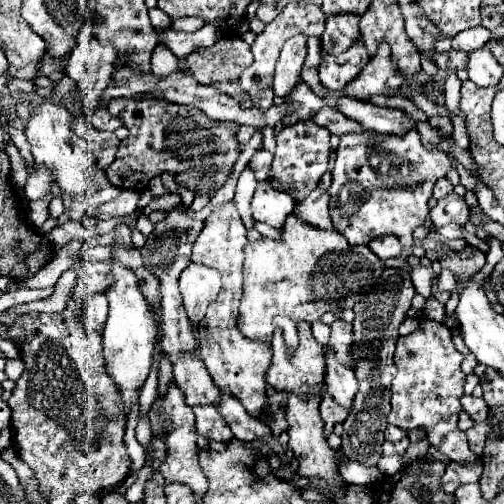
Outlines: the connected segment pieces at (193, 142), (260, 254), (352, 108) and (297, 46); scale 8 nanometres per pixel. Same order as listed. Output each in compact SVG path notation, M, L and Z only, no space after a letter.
M110 100L108 110L118 116L124 126L128 128L128 136L124 144L118 146L116 160L108 166L106 176L110 184L122 190L134 190L134 192L144 192L154 176L162 176L164 172L172 174L176 182L184 182L194 194L214 194L218 188L222 188L232 174L232 168L242 152L242 146L236 140L238 124L234 122L214 122L210 120L204 112L198 112L198 108L182 106L182 104L172 104L166 100Z
M290 216L280 242L264 238L246 246L244 294L238 316L242 336L270 346L274 330L280 328L286 346L296 348L298 322L314 324L324 312L352 308L384 270L386 264L368 246L350 246L340 232L320 230Z
M338 98L338 110L352 120L358 120L366 130L374 130L378 134L394 134L404 136L410 130L416 130L416 122L402 110L396 108L380 108L370 102L362 104L360 100L344 100Z
M294 36L290 38L278 58L276 74L274 74L274 92L276 96L286 98L290 90L296 86L300 78L300 68L306 60L308 48L306 48L306 36Z

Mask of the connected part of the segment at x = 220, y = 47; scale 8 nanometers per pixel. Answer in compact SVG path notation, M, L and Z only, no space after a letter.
M238 36L234 38L220 38L214 46L210 48L202 48L200 52L192 52L188 56L188 62L180 60L180 70L184 68L190 68L192 70L192 76L200 82L200 84L206 84L206 86L212 86L212 88L220 88L224 94L232 96L234 100L238 100L238 104L242 108L252 108L252 100L250 96L240 88L238 84L238 78L240 74L252 64L252 50L250 50L250 44L246 44L244 40L240 40Z

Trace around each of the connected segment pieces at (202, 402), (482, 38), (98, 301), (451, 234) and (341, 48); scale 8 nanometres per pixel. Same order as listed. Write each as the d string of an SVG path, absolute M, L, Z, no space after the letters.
M184 352L178 358L178 364L174 364L174 382L184 392L186 404L190 408L220 404L220 388L210 380L202 360L198 356L190 356L190 352Z
M478 26L478 28L470 28L470 32L460 32L458 36L454 36L452 38L452 48L470 54L474 50L484 48L488 40L490 40L490 32L482 26Z
M98 294L90 300L88 310L86 310L86 318L84 318L84 328L88 332L102 332L106 326L106 318L108 318L108 302L104 294Z
M448 224L448 226L442 226L442 228L436 228L436 232L446 238L446 240L452 240L452 238L460 238L462 236L462 228L458 224Z
M330 16L326 18L326 32L320 38L322 54L340 54L346 52L358 38L360 16Z

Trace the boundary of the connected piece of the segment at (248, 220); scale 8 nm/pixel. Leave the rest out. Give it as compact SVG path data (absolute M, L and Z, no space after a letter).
M246 166L246 168L242 170L242 174L240 174L240 178L238 178L234 202L236 202L238 214L240 214L240 218L242 218L242 222L244 222L244 226L246 226L248 230L252 230L254 224L256 224L256 220L252 218L252 212L250 212L250 200L252 200L252 194L254 194L254 190L256 190L256 184L258 184L258 182L254 180L254 172Z

